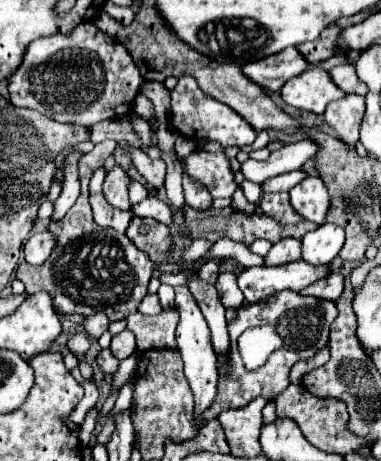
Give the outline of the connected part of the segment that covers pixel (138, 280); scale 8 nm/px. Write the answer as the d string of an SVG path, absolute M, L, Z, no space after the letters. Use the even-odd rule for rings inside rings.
M102 141L80 161L80 183L82 193L62 221L52 221L48 231L56 233L58 245L50 259L40 267L18 267L16 277L26 285L26 293L46 291L52 295L54 309L62 315L84 315L104 313L110 321L126 319L138 311L140 301L148 291L148 281L154 271L154 263L148 255L134 247L134 243L118 231L104 231L92 219L88 203L88 181L94 169L102 167L106 157L112 155L116 143Z

